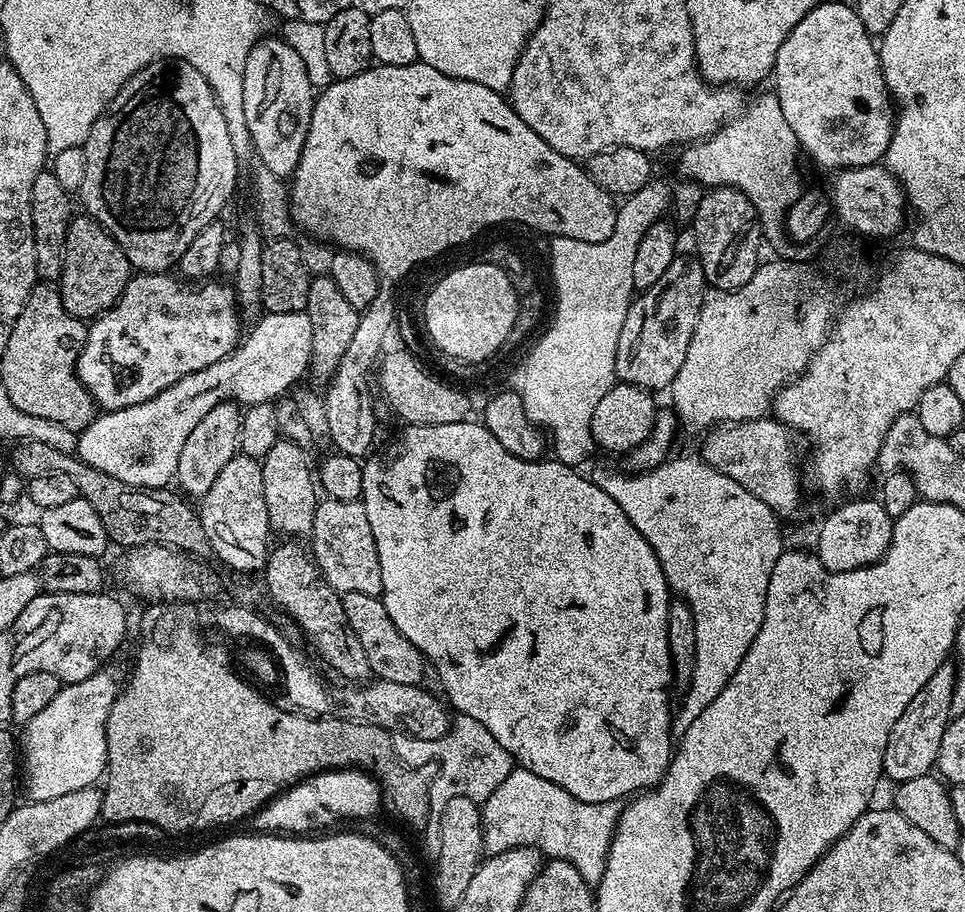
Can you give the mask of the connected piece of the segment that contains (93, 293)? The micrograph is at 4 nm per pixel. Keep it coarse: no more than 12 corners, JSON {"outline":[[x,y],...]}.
{"outline":[[87,214],[66,230],[62,306],[91,322],[134,269]]}

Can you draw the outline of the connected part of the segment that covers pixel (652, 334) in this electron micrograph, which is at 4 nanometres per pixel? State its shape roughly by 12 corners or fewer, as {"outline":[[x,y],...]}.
{"outline":[[677,256],[627,310],[617,379],[669,389],[707,294]]}

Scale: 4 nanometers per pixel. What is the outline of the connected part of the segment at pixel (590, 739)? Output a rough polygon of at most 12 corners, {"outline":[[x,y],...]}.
{"outline":[[483,423],[363,461],[390,622],[582,802],[674,751],[622,506]]}

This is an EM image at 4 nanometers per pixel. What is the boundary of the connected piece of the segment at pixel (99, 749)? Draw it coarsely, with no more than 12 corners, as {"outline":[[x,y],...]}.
{"outline":[[122,676],[64,684],[23,725],[22,788],[49,800],[108,767]]}

